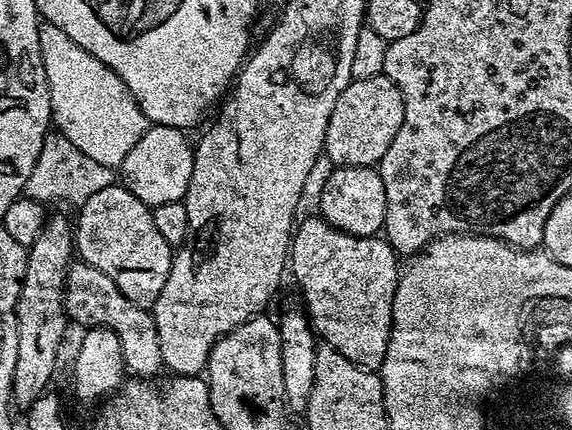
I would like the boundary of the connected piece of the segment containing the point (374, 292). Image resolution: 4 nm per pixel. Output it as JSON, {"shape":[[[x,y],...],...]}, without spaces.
{"shape":[[[322,216],[307,218],[298,223],[291,240],[289,274],[295,277],[303,293],[302,305],[311,319],[311,328],[326,345],[337,348],[345,360],[366,370],[378,371],[385,360],[391,335],[393,296],[397,292],[401,262],[395,250],[383,236],[362,238],[333,228]]]}

